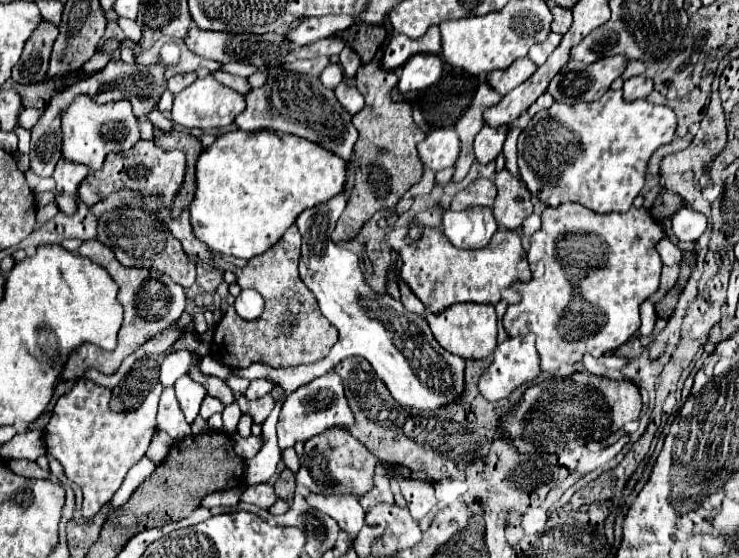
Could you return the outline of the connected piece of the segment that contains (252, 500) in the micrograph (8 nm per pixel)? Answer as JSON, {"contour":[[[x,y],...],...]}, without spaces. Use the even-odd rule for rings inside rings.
{"contour":[[[257,484],[257,486],[247,486],[241,500],[247,504],[255,504],[259,508],[271,508],[273,502],[277,500],[277,496],[275,496],[275,490],[271,484]]]}

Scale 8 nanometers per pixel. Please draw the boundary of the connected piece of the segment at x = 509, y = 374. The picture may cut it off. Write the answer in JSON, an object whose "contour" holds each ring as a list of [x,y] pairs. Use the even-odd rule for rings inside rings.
{"contour":[[[535,336],[507,338],[495,348],[489,370],[479,378],[479,392],[487,400],[505,398],[519,384],[531,382],[539,372]]]}

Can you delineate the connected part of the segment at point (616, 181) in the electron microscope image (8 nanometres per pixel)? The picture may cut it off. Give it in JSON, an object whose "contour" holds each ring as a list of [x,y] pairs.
{"contour":[[[609,90],[595,102],[577,102],[573,106],[555,102],[551,108],[537,112],[527,128],[519,134],[519,174],[527,190],[549,206],[563,202],[579,202],[597,214],[627,212],[643,188],[649,156],[663,144],[675,138],[675,112],[667,106],[657,106],[647,100],[625,102],[621,90]]]}

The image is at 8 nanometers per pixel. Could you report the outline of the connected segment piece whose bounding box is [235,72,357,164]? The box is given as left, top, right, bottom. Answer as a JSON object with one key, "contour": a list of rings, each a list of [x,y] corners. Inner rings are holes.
{"contour":[[[283,72],[267,80],[265,86],[251,90],[247,94],[247,108],[235,118],[235,124],[239,130],[277,130],[307,138],[337,154],[347,164],[351,162],[353,144],[357,142],[357,128],[351,122],[351,114],[341,108],[333,90],[327,90],[317,76],[299,72]]]}

